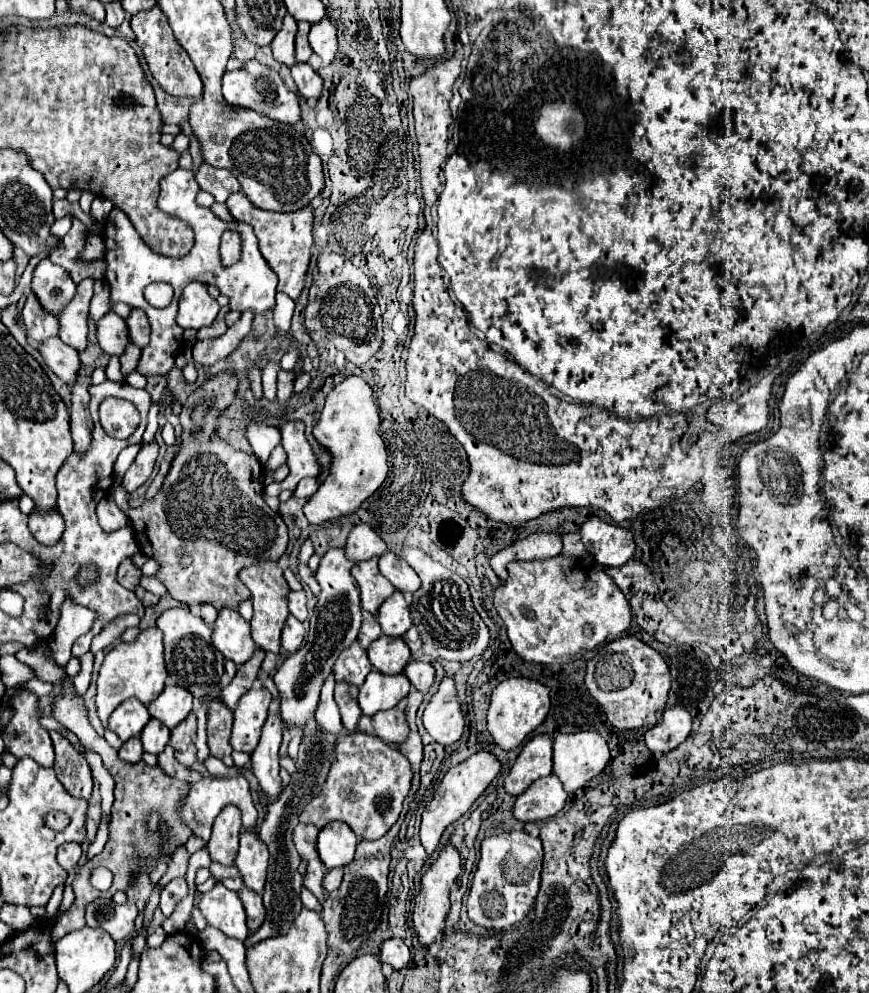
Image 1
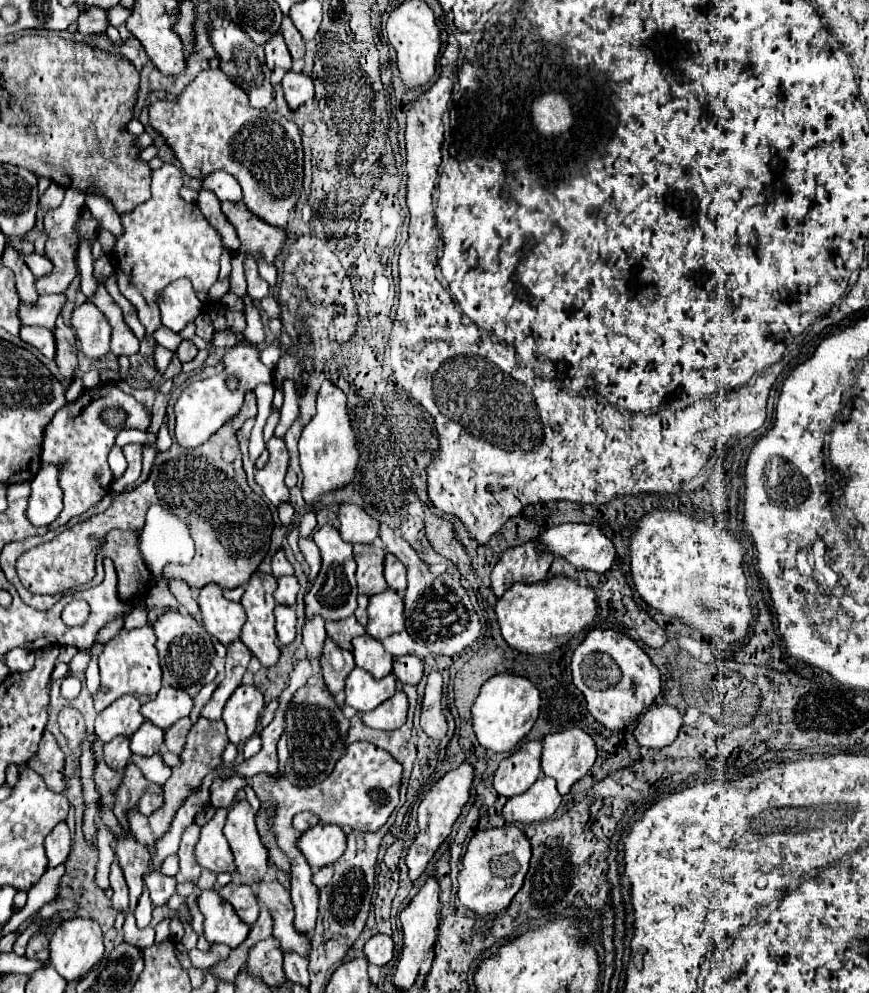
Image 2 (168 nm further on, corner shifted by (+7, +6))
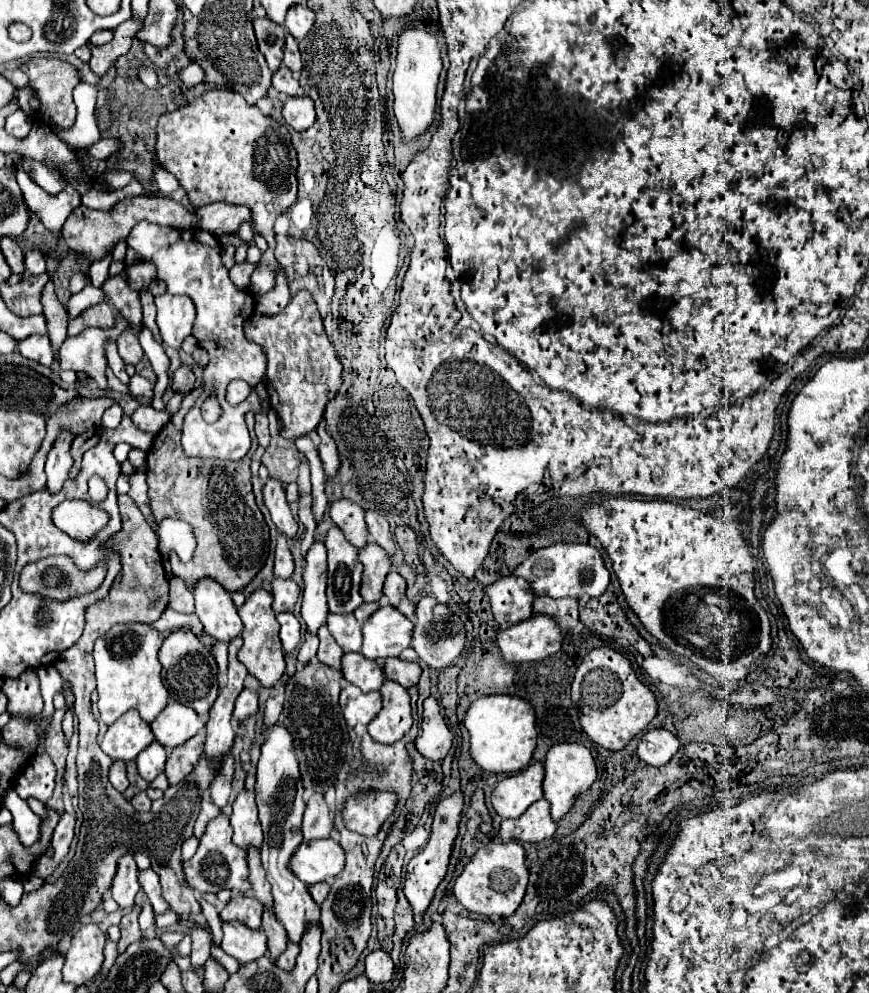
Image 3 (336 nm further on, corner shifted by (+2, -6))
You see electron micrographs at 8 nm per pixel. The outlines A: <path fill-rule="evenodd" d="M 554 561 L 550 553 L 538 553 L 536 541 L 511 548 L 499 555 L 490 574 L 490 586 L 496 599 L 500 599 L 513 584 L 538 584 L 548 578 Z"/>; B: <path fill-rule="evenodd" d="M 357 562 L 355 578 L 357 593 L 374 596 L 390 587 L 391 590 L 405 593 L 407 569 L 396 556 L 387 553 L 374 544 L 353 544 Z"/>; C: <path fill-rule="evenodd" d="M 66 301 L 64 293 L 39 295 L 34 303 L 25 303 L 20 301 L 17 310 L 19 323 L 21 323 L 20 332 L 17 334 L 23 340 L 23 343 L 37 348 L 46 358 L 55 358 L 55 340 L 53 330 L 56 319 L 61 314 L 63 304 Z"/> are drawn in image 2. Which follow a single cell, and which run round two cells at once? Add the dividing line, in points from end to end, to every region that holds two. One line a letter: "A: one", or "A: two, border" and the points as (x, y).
A: one
B: two, border (385, 554), (382, 572), (388, 587)
C: two, border (21, 325), (40, 325), (52, 331)

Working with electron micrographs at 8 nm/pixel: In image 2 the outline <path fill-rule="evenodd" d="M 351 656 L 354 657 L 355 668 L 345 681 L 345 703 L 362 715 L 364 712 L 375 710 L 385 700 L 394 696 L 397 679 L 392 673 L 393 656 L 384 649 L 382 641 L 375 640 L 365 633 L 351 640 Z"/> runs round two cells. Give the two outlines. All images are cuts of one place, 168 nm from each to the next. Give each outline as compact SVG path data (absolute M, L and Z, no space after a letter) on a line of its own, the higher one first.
M365 633L351 640L351 656L355 667L368 672L375 680L392 673L393 656L384 649L382 641Z
M355 667L345 681L343 689L346 695L345 703L354 708L359 715L375 710L385 700L394 696L397 690L396 682L397 679L393 673L381 680L375 680L368 672Z

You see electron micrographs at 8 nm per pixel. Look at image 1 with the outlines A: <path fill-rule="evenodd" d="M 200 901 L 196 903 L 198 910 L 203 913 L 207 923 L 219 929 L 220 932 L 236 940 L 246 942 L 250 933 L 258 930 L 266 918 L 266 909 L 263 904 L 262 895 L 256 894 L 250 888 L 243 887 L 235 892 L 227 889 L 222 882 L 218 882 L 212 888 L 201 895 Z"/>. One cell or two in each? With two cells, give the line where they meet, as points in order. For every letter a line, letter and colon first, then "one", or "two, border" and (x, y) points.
A: two, border (237, 892), (245, 913), (246, 928), (250, 932)

